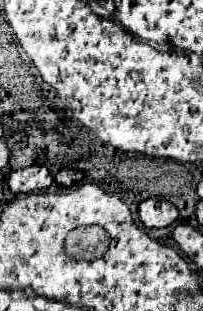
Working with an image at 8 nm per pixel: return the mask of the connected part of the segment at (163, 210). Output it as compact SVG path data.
M150 198L138 206L138 214L144 226L164 228L164 226L170 226L178 218L178 208L166 200Z

